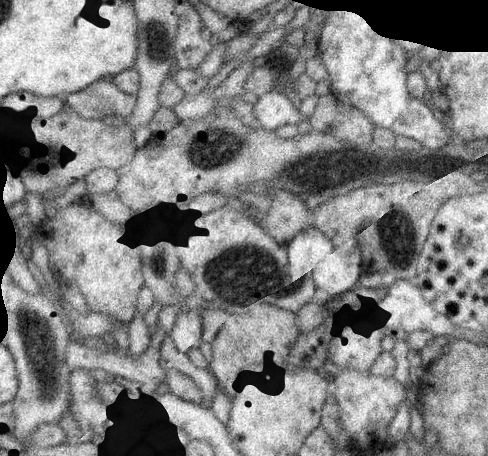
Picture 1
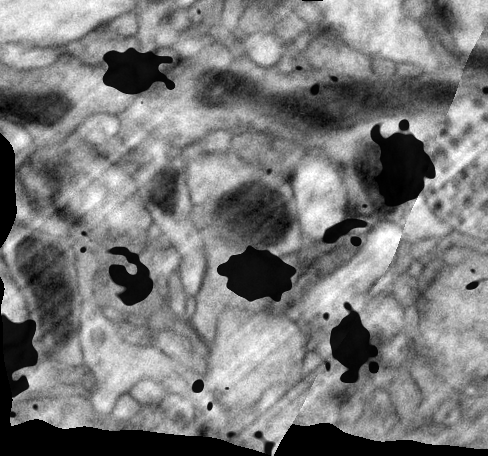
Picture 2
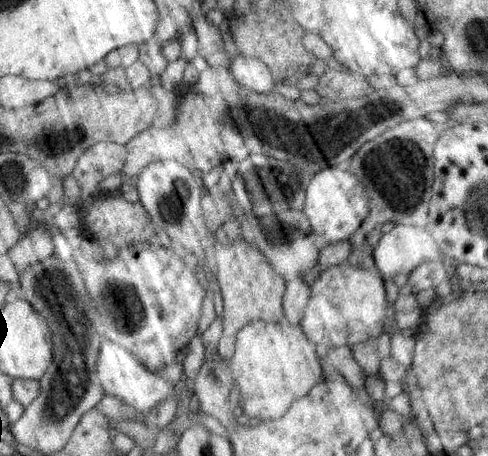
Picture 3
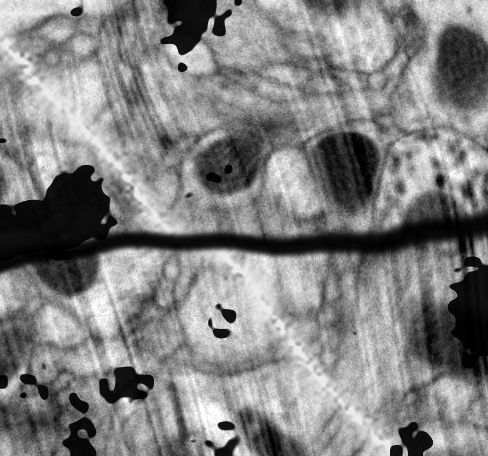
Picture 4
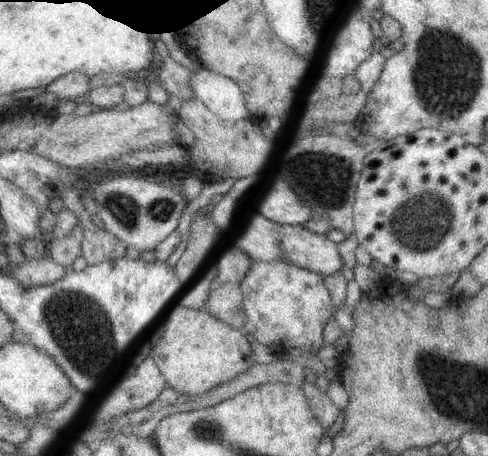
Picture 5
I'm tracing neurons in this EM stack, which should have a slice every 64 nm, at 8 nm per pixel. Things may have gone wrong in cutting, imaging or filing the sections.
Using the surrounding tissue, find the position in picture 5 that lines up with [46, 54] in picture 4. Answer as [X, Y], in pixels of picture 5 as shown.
[59, 106]

